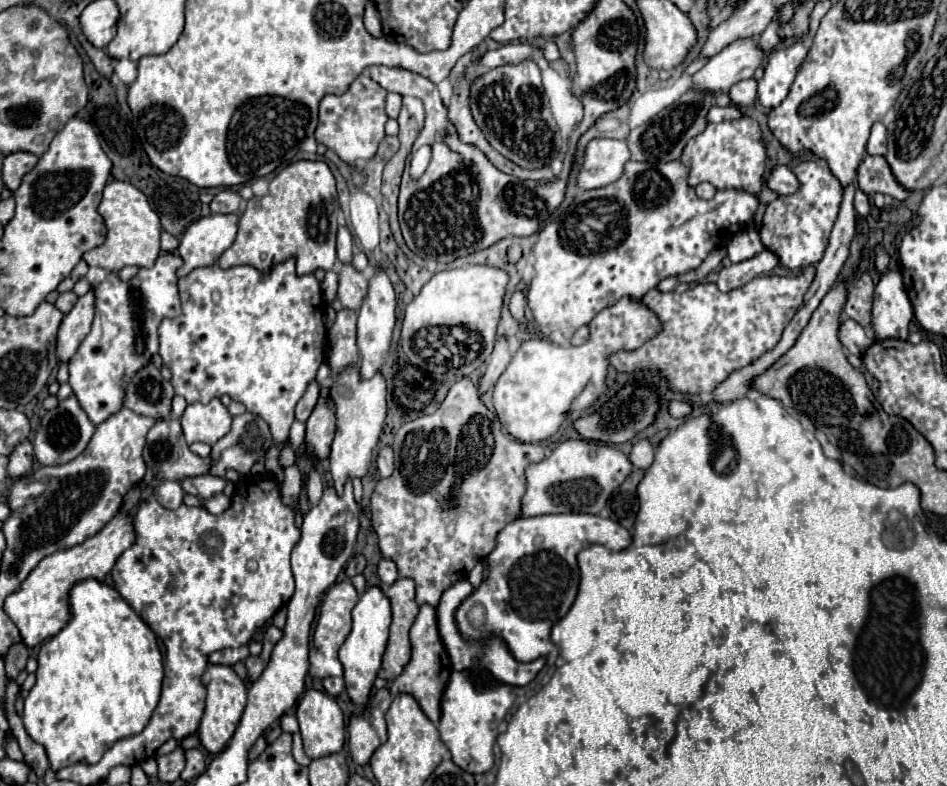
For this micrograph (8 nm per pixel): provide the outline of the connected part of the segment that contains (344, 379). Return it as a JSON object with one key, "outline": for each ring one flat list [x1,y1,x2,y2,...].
{"outline":[[356,364,332,380,330,400,336,408,336,436,330,452,330,472,334,478,334,488,340,494,348,478,362,478,368,472,372,450,378,444,386,418,386,378,382,372,376,372,374,378,364,380,360,376,360,366]]}

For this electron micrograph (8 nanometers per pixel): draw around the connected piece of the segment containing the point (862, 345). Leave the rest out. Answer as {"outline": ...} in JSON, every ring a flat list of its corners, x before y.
{"outline":[[844,320,840,324,838,336,840,336,840,342,844,344,844,348,856,356,862,356,864,350,874,344,874,340,868,334,864,336,864,328,854,320]]}

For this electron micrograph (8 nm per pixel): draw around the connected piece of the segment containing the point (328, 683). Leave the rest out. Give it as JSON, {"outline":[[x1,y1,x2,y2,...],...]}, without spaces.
{"outline":[[326,678,324,680,324,690,330,696,338,696,344,690,344,678]]}

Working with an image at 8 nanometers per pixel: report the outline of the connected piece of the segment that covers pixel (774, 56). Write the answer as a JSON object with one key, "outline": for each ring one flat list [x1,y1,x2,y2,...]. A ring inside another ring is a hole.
{"outline":[[800,40,770,54,770,60,764,68,764,76,758,80,758,100,762,106,774,108,786,98,794,82,798,64,802,64,806,54,808,50]]}

